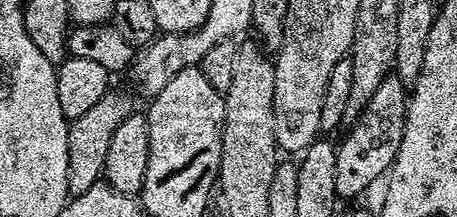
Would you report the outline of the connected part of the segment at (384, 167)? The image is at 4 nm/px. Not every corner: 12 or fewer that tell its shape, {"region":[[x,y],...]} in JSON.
{"region":[[390,76],[337,146],[338,199],[386,177],[407,86]]}

